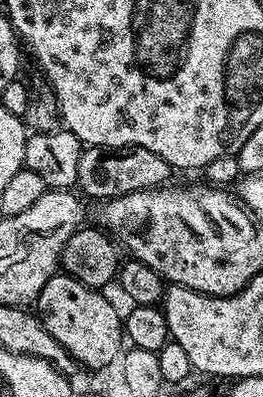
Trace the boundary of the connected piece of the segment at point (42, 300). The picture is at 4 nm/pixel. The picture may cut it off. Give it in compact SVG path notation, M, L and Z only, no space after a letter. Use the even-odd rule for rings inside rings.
M59 272L44 284L36 303L37 316L48 333L60 340L79 367L87 366L90 370L102 370L113 362L115 365L124 350L123 315L120 310L118 314L117 308L104 295L102 290L88 288L80 284L80 280Z

